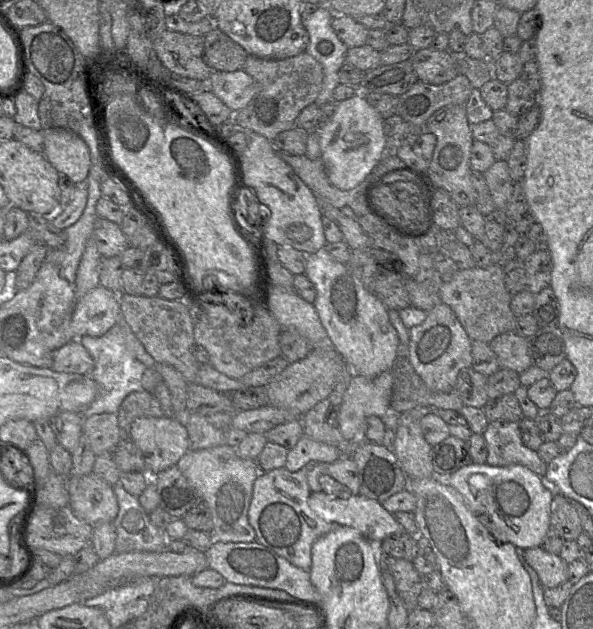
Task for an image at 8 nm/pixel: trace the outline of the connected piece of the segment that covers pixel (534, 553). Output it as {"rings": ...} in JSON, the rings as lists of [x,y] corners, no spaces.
{"rings":[[[535,547],[524,549],[523,557],[537,573],[544,589],[555,588],[568,580],[568,564],[559,555]]]}

